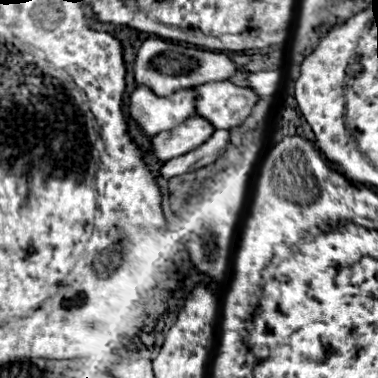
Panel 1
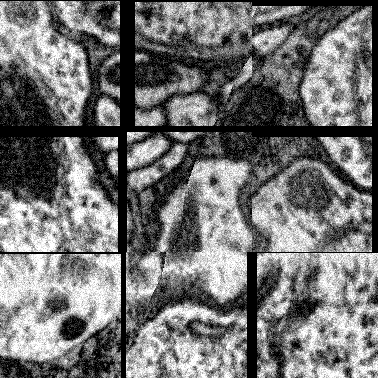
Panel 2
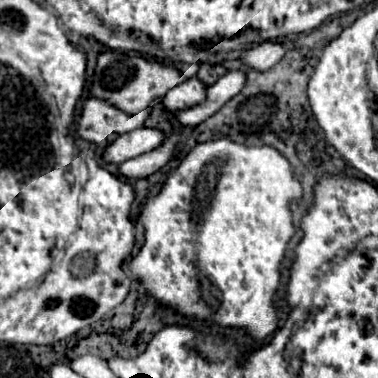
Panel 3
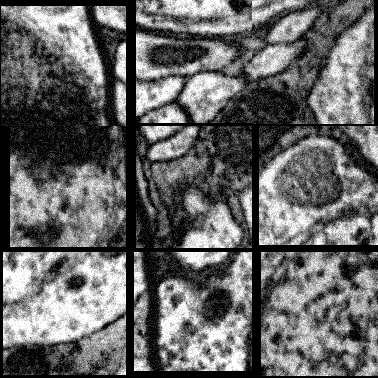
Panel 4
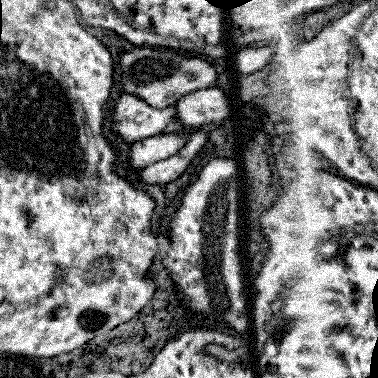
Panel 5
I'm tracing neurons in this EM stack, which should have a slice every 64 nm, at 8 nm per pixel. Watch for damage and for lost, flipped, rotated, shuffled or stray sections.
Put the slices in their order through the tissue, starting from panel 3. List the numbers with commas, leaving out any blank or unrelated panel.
3, 5, 2, 1, 4

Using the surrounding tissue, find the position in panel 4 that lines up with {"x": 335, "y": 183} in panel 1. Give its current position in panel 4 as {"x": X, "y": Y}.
{"x": 358, "y": 185}

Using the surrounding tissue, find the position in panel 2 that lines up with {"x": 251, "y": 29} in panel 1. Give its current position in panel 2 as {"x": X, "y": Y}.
{"x": 239, "y": 32}

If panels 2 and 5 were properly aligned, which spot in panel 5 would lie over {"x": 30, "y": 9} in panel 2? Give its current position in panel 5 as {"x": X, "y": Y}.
{"x": 57, "y": 2}

